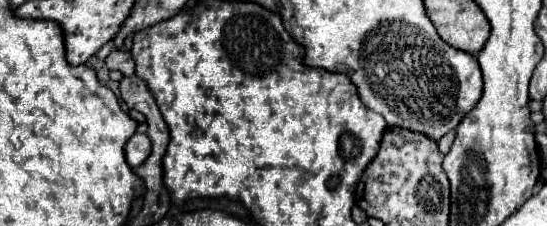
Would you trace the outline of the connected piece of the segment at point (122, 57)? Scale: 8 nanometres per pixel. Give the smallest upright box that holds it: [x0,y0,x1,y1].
[105,49,135,75]

